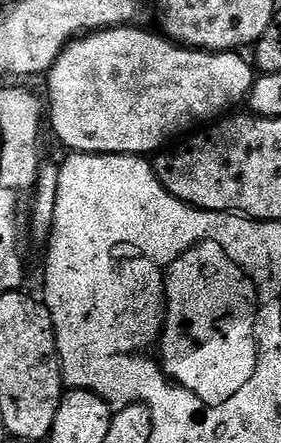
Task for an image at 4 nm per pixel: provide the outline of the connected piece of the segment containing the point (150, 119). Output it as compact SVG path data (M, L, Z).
M129 24L85 35L69 45L48 71L46 102L50 107L50 118L52 114L52 130L60 137L62 145L69 146L69 151L77 154L152 156L163 151L175 134L183 135L201 124L227 115L231 106L239 102L241 105L252 91L254 66L249 59L247 62L243 58L243 53L194 50L159 33L151 34L148 30L136 28Z

